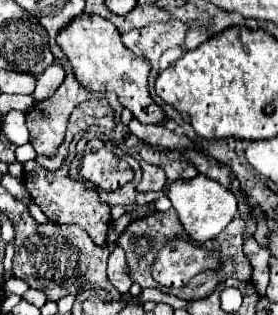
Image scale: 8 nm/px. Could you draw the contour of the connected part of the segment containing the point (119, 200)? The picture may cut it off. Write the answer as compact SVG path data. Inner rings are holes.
M114 146L113 152L118 158L125 158L124 160L130 164L132 170L135 172L134 179L132 182L126 183L126 185L120 187L120 189L112 191L112 193L96 190L98 197L100 197L104 203L108 203L108 205L134 205L134 203L136 203L136 205L142 205L142 203L150 203L150 201L154 201L154 199L156 199L156 193L146 193L146 195L142 195L142 193L136 191L136 185L139 184L142 177L139 163L117 146L116 149Z

